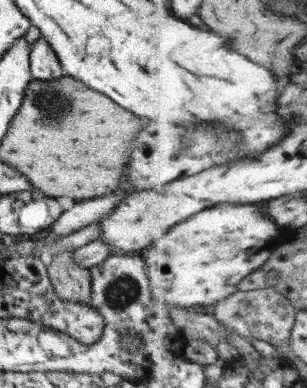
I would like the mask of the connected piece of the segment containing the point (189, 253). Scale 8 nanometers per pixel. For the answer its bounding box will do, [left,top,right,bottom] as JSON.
[137,202,291,310]

